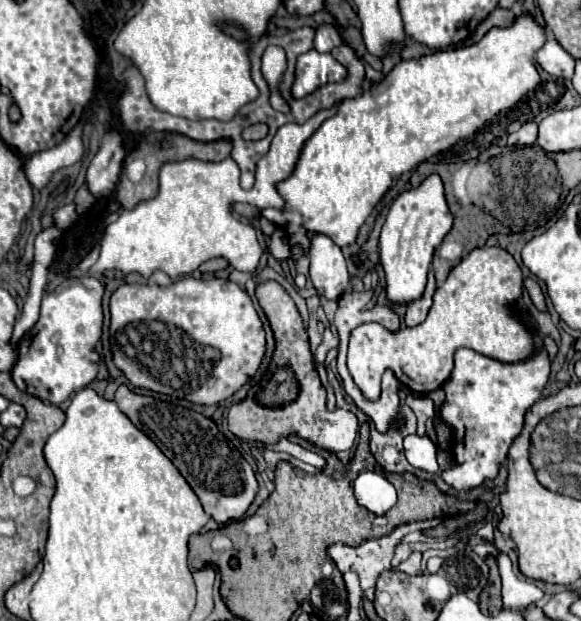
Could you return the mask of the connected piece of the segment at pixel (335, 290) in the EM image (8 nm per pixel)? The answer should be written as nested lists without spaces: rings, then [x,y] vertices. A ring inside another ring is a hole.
[[[311,235],[311,281],[319,295],[339,299],[349,289],[349,269],[341,249],[325,235]]]

